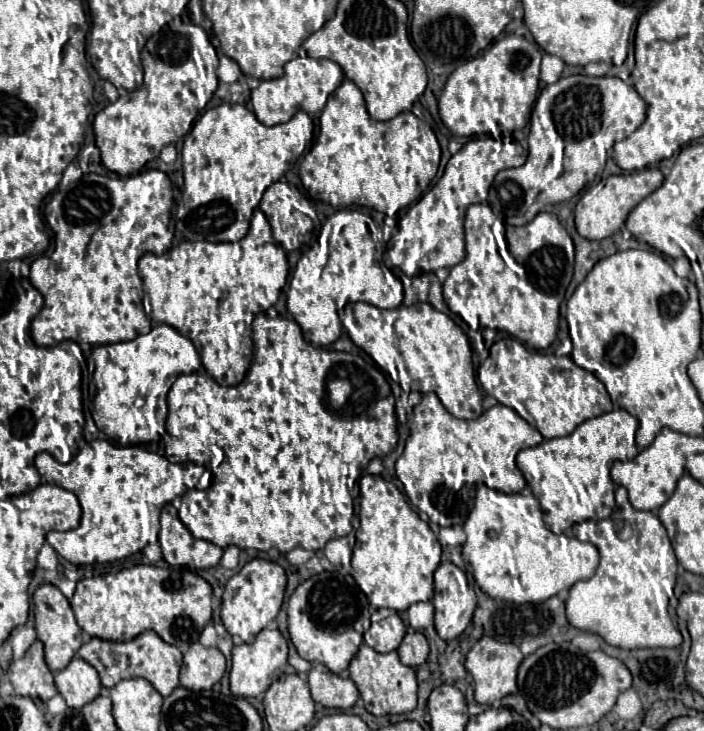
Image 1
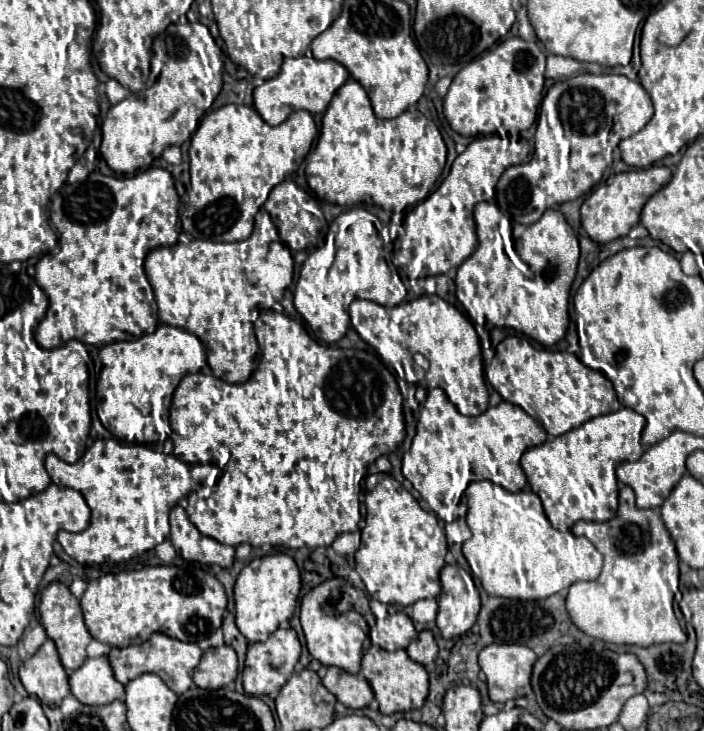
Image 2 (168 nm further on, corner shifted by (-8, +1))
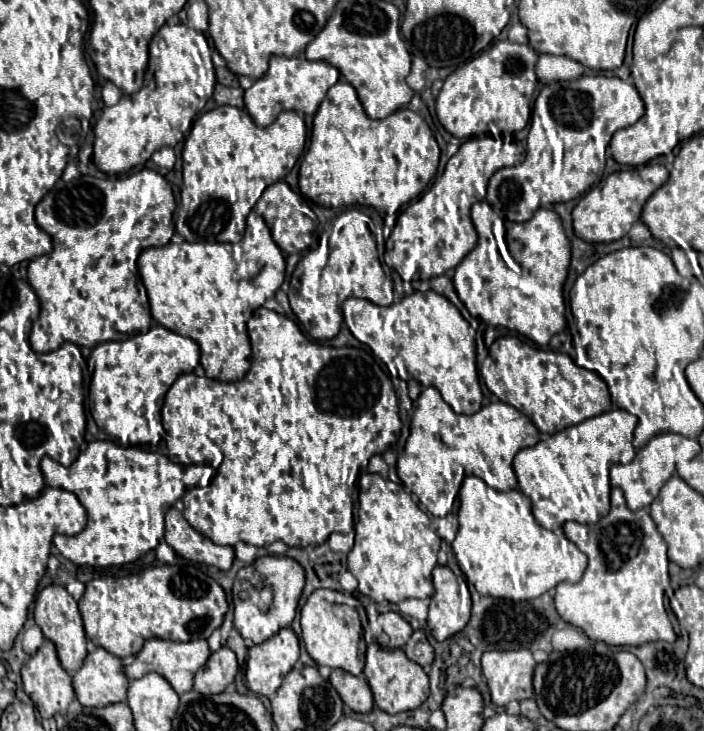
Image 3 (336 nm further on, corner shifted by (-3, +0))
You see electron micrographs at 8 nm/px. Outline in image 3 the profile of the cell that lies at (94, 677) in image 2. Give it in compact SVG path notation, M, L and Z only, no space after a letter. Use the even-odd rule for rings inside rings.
M97 647L93 653L87 655L83 667L73 677L73 687L75 687L77 701L83 707L105 707L105 705L111 705L111 703L125 701L129 679L125 677L123 667L125 665L123 665L121 657L115 657L115 655L107 653L103 647Z

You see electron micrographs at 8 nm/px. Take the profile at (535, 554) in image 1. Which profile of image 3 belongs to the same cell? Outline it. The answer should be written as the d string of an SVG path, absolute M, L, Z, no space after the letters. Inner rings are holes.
M465 477L461 491L459 491L459 531L453 545L453 553L464 573L468 583L475 586L481 595L499 597L499 599L511 599L511 601L529 601L535 599L551 589L555 589L557 583L569 581L577 583L587 567L587 555L577 549L575 543L571 543L567 537L557 537L553 531L543 529L533 513L531 513L531 501L527 495L523 495L517 489L511 491L495 491L487 487L487 483L479 477Z

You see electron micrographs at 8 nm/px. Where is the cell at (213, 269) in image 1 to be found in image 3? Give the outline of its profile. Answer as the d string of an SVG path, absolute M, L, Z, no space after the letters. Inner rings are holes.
M255 211L249 213L245 237L239 243L187 243L185 241L181 245L167 243L163 247L151 247L139 255L137 269L147 289L153 319L159 325L169 327L171 331L177 331L179 335L197 341L203 353L201 365L205 369L205 375L217 381L243 379L251 366L252 350L247 331L249 316L253 315L257 307L265 303L265 299L275 297L275 291L281 287L285 277L283 253L275 247L269 227L261 219L261 215L257 215Z

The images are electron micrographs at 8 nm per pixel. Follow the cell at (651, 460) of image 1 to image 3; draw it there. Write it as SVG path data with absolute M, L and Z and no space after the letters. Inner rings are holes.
M661 433L653 437L645 447L641 447L635 459L627 465L613 465L609 471L609 479L613 487L619 487L625 495L627 507L637 511L641 507L649 507L657 497L657 491L665 485L665 481L675 473L675 449L681 443L681 437L675 433Z

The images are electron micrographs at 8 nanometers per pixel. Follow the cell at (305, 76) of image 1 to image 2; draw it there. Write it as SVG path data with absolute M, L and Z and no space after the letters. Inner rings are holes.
M310 54L298 58L286 58L276 78L270 78L262 86L254 88L254 108L270 126L282 124L294 110L306 110L312 114L324 112L336 90L348 78L350 78L348 70L336 60L316 60Z

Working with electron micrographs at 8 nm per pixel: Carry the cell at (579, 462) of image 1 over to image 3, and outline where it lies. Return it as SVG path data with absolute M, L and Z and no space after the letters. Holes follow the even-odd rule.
M613 409L549 435L515 455L513 469L519 489L531 499L533 517L541 527L553 529L565 521L597 523L609 513L609 469L615 463L629 463L633 459L635 449L631 441L635 425L635 415Z

